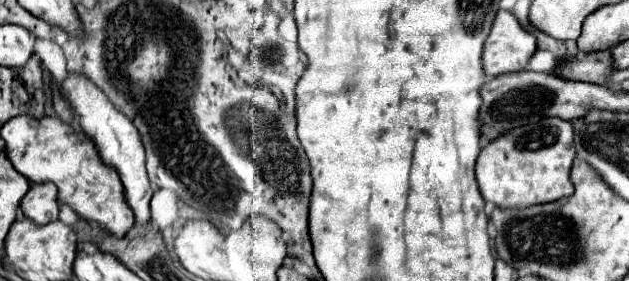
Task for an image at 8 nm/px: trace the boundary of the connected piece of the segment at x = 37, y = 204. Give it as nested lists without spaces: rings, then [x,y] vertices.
[[[33,183],[21,201],[23,215],[33,219],[39,225],[59,219],[57,205],[57,187],[53,183]]]

